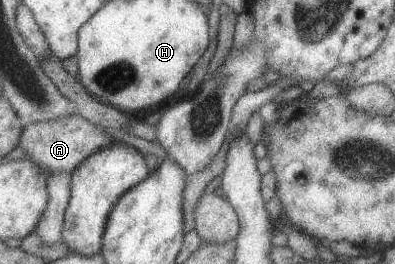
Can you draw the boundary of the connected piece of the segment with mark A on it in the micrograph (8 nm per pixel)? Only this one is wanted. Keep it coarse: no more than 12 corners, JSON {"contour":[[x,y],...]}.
{"contour":[[75,114],[29,123],[19,147],[49,173],[71,174],[117,142]]}

